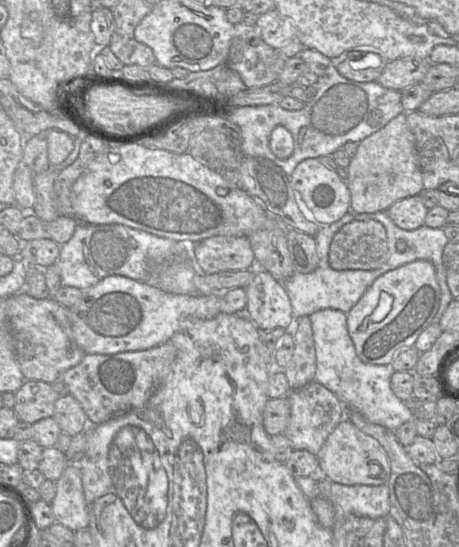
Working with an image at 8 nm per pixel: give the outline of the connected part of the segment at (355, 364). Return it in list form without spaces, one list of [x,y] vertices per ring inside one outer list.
[[[332,308],[309,316],[316,349],[314,381],[332,391],[346,409],[357,411],[368,421],[395,431],[402,424],[416,420],[411,410],[391,389],[393,370],[389,365],[366,364],[357,356],[347,328],[347,314]]]

